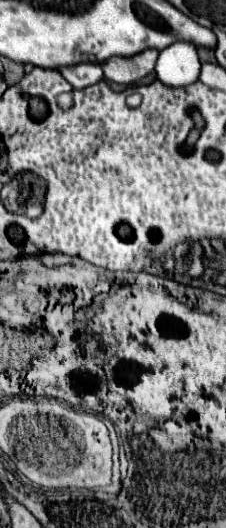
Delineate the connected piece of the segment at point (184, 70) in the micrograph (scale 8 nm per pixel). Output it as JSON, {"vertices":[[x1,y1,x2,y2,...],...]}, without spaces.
{"vertices":[[172,43,166,47,156,63,158,79,168,87,184,87,198,79,200,59,192,43]]}

